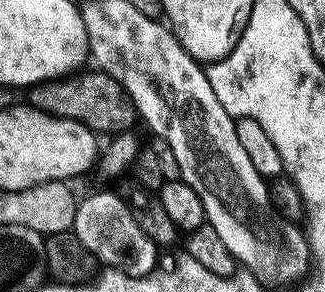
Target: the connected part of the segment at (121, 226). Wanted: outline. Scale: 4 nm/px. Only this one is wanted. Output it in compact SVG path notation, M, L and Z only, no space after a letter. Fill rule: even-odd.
M95 192L84 200L80 199L75 209L73 234L95 255L100 265L107 264L103 266L123 272L126 276L148 276L156 266L157 245L147 237L145 230L141 230L141 226L137 226L137 218L133 218L130 203L115 192Z

